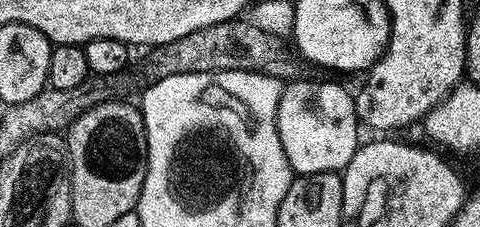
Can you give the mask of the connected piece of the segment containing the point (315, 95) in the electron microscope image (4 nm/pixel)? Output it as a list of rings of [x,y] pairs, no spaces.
[[[296,80],[293,84],[285,83],[280,93],[278,114],[276,115],[278,134],[282,150],[290,162],[293,173],[309,176],[315,172],[340,172],[347,168],[350,158],[356,153],[358,139],[358,117],[353,93],[347,92],[340,84],[331,84],[328,80]]]

